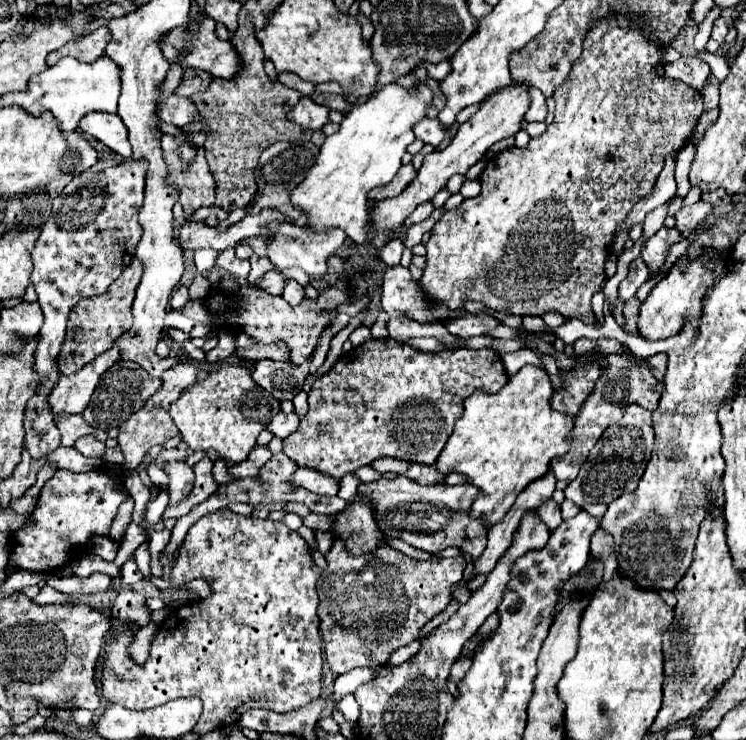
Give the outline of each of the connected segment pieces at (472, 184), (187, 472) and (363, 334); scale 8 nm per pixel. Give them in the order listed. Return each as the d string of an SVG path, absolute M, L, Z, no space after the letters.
M464 180L460 194L462 194L464 198L474 198L474 196L478 196L478 194L480 194L480 182L478 182L478 180Z
M170 460L168 462L168 474L170 474L170 482L168 482L168 506L176 506L182 500L186 500L188 494L192 492L194 470L192 470L192 466L188 466L184 462Z
M366 324L358 326L358 328L356 328L356 330L350 334L350 342L352 342L354 346L364 344L366 340L370 340L370 330L368 330L368 326L366 326Z

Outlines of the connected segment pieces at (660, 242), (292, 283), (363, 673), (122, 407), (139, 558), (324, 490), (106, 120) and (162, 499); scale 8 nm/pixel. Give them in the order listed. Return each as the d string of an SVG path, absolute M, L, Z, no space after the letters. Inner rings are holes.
M662 226L644 246L642 246L642 260L646 262L648 270L650 270L650 278L658 278L662 268L664 268L664 262L666 262L666 256L668 256L668 250L672 244L680 242L682 240L682 234L676 230L676 228L666 228Z
M288 280L288 284L286 284L286 288L284 288L282 296L284 296L284 300L286 300L288 304L292 304L292 306L300 304L300 302L306 298L304 288L302 288L296 280Z
M356 668L344 676L338 676L336 682L334 682L334 692L330 696L332 704L340 702L340 698L344 698L346 694L354 694L354 690L362 684L368 684L372 682L372 678L378 676L378 670L376 668Z
M120 360L118 364L114 364L108 372L104 372L104 376L100 378L88 408L82 412L84 420L90 426L96 428L112 428L112 426L120 426L130 414L134 414L136 410L140 410L146 400L162 386L162 378L152 378L148 372L144 372L144 368L140 368L138 364L132 364L130 360Z
M143 543L138 547L138 549L134 553L135 561L143 574L143 577L146 580L150 580L152 578L152 574L150 571L150 552L149 552L149 543Z
M298 468L292 478L296 486L302 486L310 492L324 496L336 496L340 490L340 480L332 480L332 476L324 476L324 472L316 472L316 468Z
M92 112L80 120L80 130L90 134L92 138L98 138L100 142L104 142L108 148L122 154L124 158L132 156L128 132L118 114Z
M158 486L160 488L160 496L148 506L148 512L146 512L146 520L150 526L156 526L162 522L162 514L166 510L166 486Z

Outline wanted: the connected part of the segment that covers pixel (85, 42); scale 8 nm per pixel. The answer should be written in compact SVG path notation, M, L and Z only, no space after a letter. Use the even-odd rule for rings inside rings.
M102 26L102 28L94 30L90 36L84 36L80 40L76 40L76 42L68 42L64 48L52 52L46 58L46 62L48 62L48 66L52 66L64 56L72 56L72 58L76 58L80 62L94 62L94 60L98 60L104 54L104 48L108 46L110 38L112 36L110 36L108 28Z

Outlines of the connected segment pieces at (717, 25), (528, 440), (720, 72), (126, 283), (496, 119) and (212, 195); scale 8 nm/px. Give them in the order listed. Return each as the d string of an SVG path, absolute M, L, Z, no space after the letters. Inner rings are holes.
M718 18L718 20L714 22L714 28L712 28L712 38L722 46L726 34L728 34L728 26L726 26L726 22L724 22L722 18Z
M526 364L520 372L516 372L514 376L510 376L508 384L496 392L474 392L468 400L464 400L464 414L456 420L456 428L452 432L452 436L448 438L448 444L444 446L444 452L440 454L440 460L436 462L440 472L460 472L468 476L468 482L478 486L484 496L478 496L472 504L470 516L478 518L478 516L486 516L488 524L496 524L504 518L504 514L510 510L510 506L514 504L516 496L536 478L544 476L550 460L562 456L564 452L568 452L568 434L574 428L574 418L570 418L566 412L558 412L552 408L550 398L552 398L552 384L550 384L550 376L544 368L534 366L534 364Z
M707 51L696 52L695 56L704 59L704 61L710 66L711 73L719 82L724 81L728 76L730 67L726 64L726 61L722 56L711 54Z
M134 260L126 268L126 272L118 280L114 280L114 284L108 288L108 292L104 292L100 296L84 298L76 304L76 308L70 312L66 340L62 344L60 358L58 358L58 368L62 374L72 374L72 372L80 370L84 364L94 360L98 354L106 352L120 338L122 332L132 328L130 308L132 308L132 300L136 296L136 286L140 282L140 276L142 276L142 264L138 260Z
M512 84L512 86L496 90L496 94L492 94L482 104L482 108L468 122L464 122L464 124L458 126L458 132L456 132L454 140L444 150L434 150L432 154L428 154L424 158L422 168L418 170L416 180L400 196L388 198L388 200L382 200L382 202L376 204L376 210L370 212L370 220L372 220L372 226L376 230L374 246L382 248L390 240L392 230L396 230L418 204L432 200L434 194L440 188L446 186L446 182L450 180L450 176L454 176L454 174L466 174L484 156L484 152L492 144L500 142L502 138L514 136L520 130L520 122L524 118L524 112L528 110L528 106L530 106L528 86L524 86L524 84Z
M162 136L162 152L164 162L168 166L168 184L176 184L178 188L178 202L184 208L184 218L194 216L194 212L202 206L212 206L216 202L216 186L214 178L208 170L208 162L204 158L204 148L198 148L194 162L186 168L178 158L178 144L184 138L176 136Z

